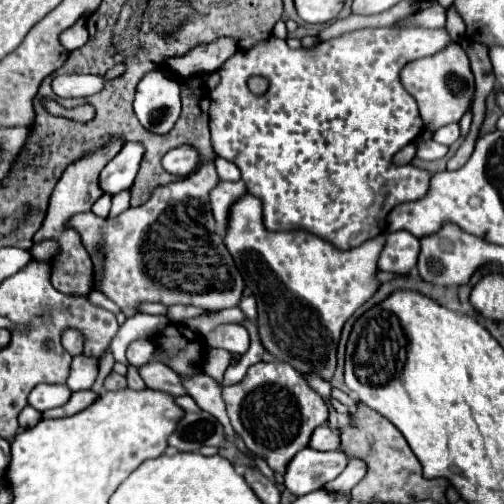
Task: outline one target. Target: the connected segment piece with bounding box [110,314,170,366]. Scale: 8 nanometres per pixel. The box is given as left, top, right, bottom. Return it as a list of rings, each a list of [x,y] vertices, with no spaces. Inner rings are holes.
[[[136,314],[132,318],[128,318],[118,334],[112,338],[112,354],[116,358],[116,362],[124,362],[128,366],[126,359],[126,348],[130,342],[134,342],[136,338],[152,338],[156,332],[162,332],[162,328],[166,328],[170,324],[170,318],[166,316],[152,316],[152,314]]]

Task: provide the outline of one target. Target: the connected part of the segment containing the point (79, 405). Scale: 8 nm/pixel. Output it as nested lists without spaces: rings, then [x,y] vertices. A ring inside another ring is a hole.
[[[80,390],[80,392],[72,392],[70,400],[60,406],[60,408],[52,408],[52,410],[46,410],[42,412],[42,418],[64,418],[64,416],[72,416],[84,408],[88,408],[94,400],[96,400],[98,394],[94,394],[92,390]]]

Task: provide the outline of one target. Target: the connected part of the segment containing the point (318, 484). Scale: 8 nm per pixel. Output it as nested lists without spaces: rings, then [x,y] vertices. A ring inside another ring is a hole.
[[[304,448],[286,466],[284,486],[296,496],[320,490],[326,482],[334,480],[346,464],[346,454],[338,450],[320,452],[314,448]]]

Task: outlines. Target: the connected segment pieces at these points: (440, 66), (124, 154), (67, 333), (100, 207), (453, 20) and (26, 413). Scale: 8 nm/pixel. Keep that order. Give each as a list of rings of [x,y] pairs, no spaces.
[[[450,42],[444,52],[406,64],[400,72],[400,80],[402,86],[416,98],[422,122],[430,132],[450,122],[458,122],[474,98],[474,76],[470,72],[470,62],[462,46],[456,42]]]
[[[130,142],[124,144],[118,156],[114,156],[100,174],[102,192],[110,192],[110,196],[116,196],[118,192],[128,190],[138,172],[142,154],[144,154],[142,144],[130,144]]]
[[[69,328],[63,332],[62,345],[72,356],[82,354],[82,344],[84,344],[84,338],[78,330]]]
[[[106,194],[106,196],[100,196],[98,200],[96,200],[96,204],[94,204],[94,208],[92,208],[92,212],[96,214],[96,216],[100,216],[100,218],[106,218],[108,216],[108,210],[110,210],[110,196]]]
[[[454,6],[448,10],[448,24],[446,24],[446,30],[450,32],[450,38],[456,40],[456,42],[466,34],[466,24],[464,24],[462,16],[456,12]]]
[[[26,406],[22,412],[20,412],[20,426],[22,428],[32,428],[40,422],[40,414],[38,410],[34,410],[32,406]]]

